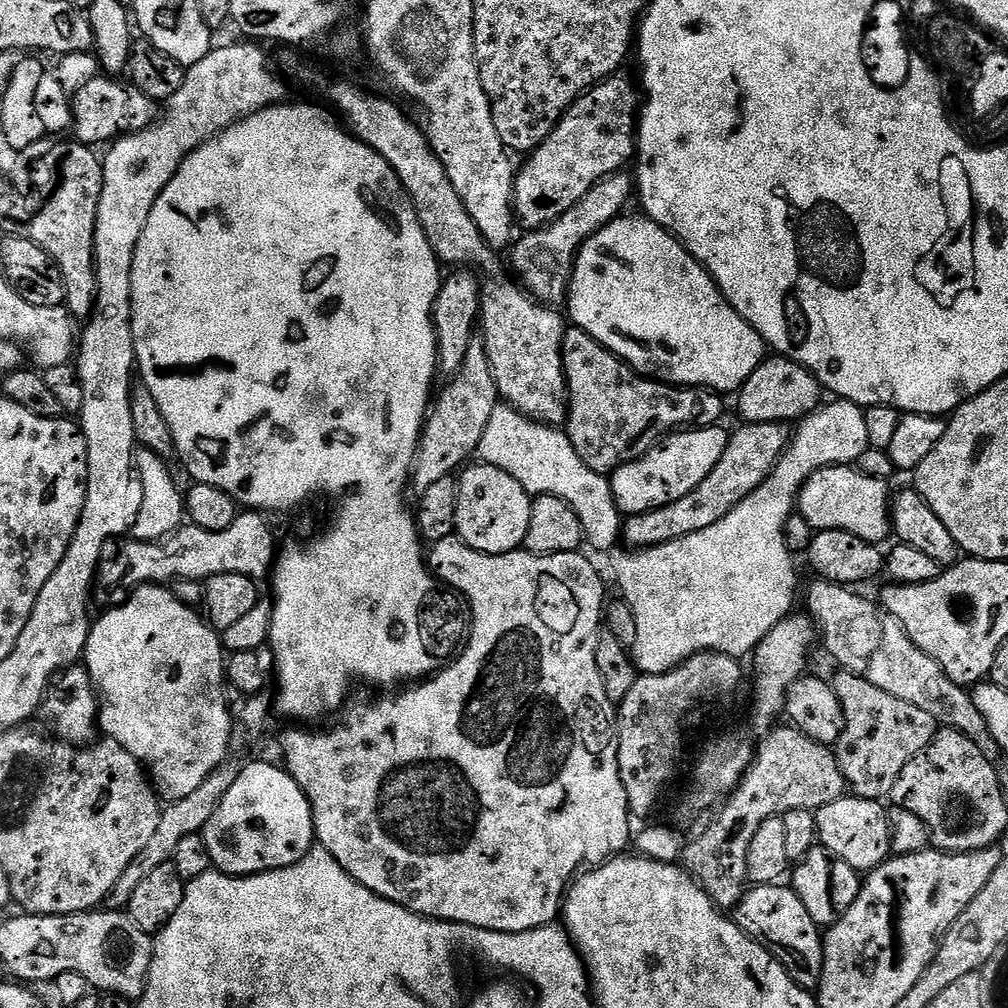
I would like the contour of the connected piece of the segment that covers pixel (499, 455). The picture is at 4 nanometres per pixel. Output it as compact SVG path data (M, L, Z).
M507 402L496 405L490 423L478 442L476 456L498 470L506 470L529 496L557 496L578 514L584 539L600 552L608 552L622 540L625 517L612 493L612 481L603 472L595 472L586 464L570 442L567 431L550 424L541 424L524 416Z

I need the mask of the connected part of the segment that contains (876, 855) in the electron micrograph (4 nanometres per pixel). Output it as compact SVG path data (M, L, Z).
M846 794L841 800L815 809L816 835L825 848L834 850L838 858L850 862L855 872L867 874L889 859L892 852L892 822L889 809L878 800L867 800Z

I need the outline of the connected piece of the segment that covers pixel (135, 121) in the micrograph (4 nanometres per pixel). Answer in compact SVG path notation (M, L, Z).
M99 74L90 79L90 82L78 89L71 99L75 139L89 146L104 143L107 145L119 140L121 136L128 135L129 132L146 130L146 126L158 119L157 101L152 100L135 84L123 84L120 78L113 78L108 74Z

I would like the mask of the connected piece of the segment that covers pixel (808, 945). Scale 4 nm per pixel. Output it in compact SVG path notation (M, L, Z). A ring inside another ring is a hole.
M783 883L757 884L749 887L734 912L741 928L753 940L764 945L776 960L788 971L793 982L801 988L816 990L820 987L824 965L822 929L810 918L810 910L798 898L791 887Z

